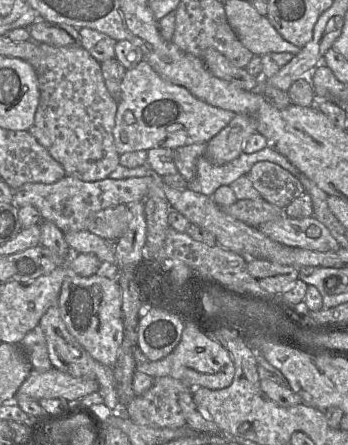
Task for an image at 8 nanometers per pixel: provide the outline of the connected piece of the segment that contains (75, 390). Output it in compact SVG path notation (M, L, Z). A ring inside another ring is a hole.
M52 367L46 372L32 371L17 391L33 399L63 398L70 403L99 391L96 379L78 378Z

